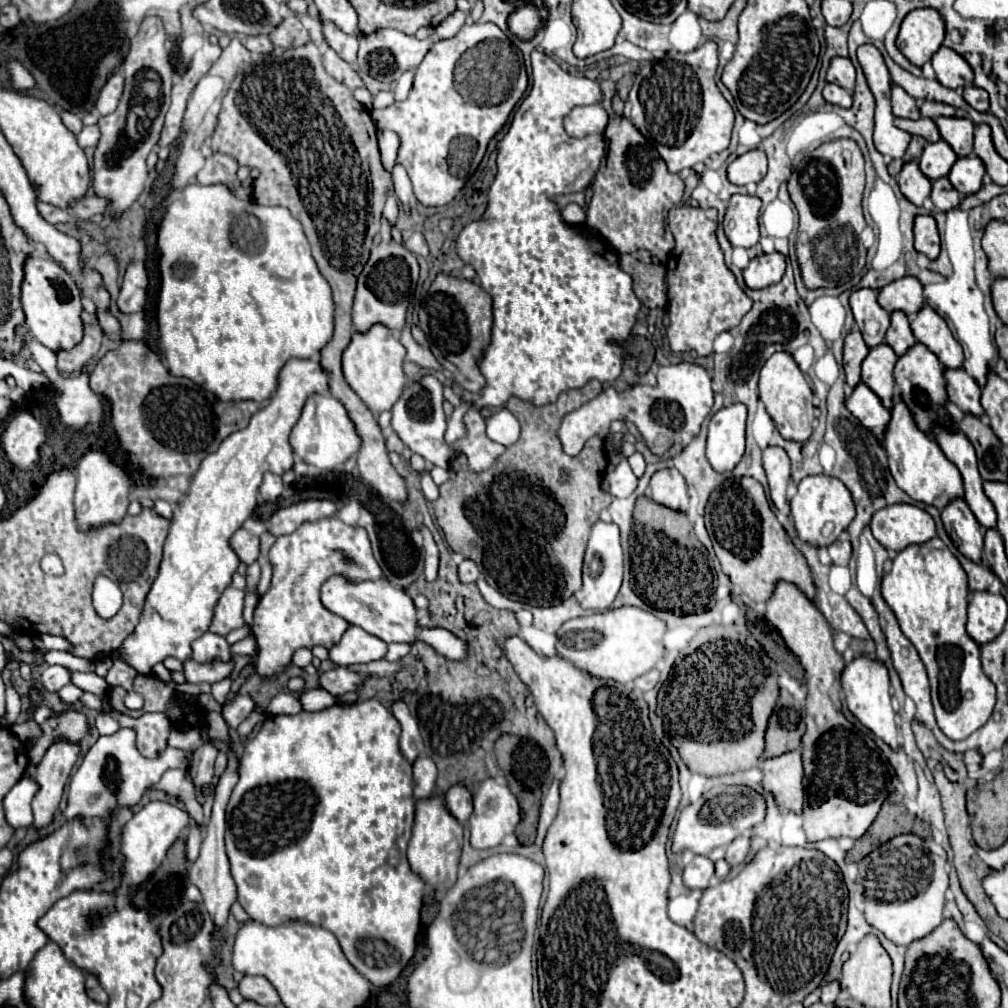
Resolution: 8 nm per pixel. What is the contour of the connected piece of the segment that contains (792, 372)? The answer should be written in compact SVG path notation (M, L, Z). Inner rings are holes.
M775 352L765 366L761 368L759 374L759 398L765 402L765 408L769 416L773 418L777 430L781 432L783 438L787 440L797 440L805 442L811 432L813 432L813 418L815 418L815 408L813 408L813 390L809 386L807 376L799 370L795 364L793 356L789 352Z

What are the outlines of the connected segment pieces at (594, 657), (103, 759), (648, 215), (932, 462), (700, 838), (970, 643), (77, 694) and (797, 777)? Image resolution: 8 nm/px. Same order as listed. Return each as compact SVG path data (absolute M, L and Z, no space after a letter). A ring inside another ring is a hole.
M621 606L565 622L557 632L557 652L593 676L631 682L649 672L663 658L665 628L667 624L661 618L643 608Z
M119 728L111 736L101 736L85 754L81 766L71 776L69 782L69 804L65 808L65 818L71 820L75 816L107 816L119 808L135 806L145 790L157 784L165 770L169 768L189 768L189 752L167 748L159 760L143 758L135 746L135 732L133 728Z
M611 116L605 130L605 140L609 150L591 186L593 198L587 208L587 224L597 228L617 252L645 248L661 262L667 262L675 242L665 220L669 208L681 202L685 182L679 174L667 170L665 160L629 118Z
M895 394L893 398L891 420L885 428L883 446L885 446L887 460L889 460L889 470L897 486L901 486L913 500L933 504L935 508L941 510L949 500L963 496L961 474L957 466L953 466L953 462L949 462L945 454L941 454L941 448L937 446L935 440L929 438L929 434L919 430L909 406L903 402L899 394Z
M715 786L705 796L701 796L699 802L689 804L681 810L677 828L673 834L673 850L681 852L691 848L695 854L709 854L717 846L729 846L737 836L741 836L745 830L761 824L765 820L765 796L749 786Z
M935 536L923 544L911 544L905 550L901 550L893 558L891 572L883 576L881 590L883 590L885 602L895 612L903 634L913 642L913 646L917 648L927 668L929 682L931 682L931 700L935 706L939 728L951 740L967 738L989 720L995 706L995 684L983 672L981 660L979 660L979 644L967 634L967 628L965 628L969 586L967 586L967 574L963 566L955 558L955 554L943 544L943 540Z
M69 684L69 686L65 686L65 688L59 690L59 698L61 698L65 704L69 704L69 706L75 704L81 696L83 696L83 690L77 688L75 684Z
M801 748L785 752L781 756L769 758L761 764L765 778L763 790L773 792L779 804L789 806L793 812L803 810L805 790L803 790L803 760Z

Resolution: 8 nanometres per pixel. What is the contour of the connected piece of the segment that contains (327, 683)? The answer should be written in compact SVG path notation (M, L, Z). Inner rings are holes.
M335 668L321 674L321 686L329 690L335 696L343 696L347 692L357 692L357 688L363 684L363 676L359 672L353 672L349 668Z

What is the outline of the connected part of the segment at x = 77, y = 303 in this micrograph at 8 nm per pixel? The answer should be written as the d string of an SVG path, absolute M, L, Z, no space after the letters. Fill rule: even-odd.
M29 256L29 260L25 262L21 302L25 310L25 324L37 342L51 348L53 352L69 350L81 342L83 338L81 290L71 278L71 274L65 268L61 268L57 262Z

